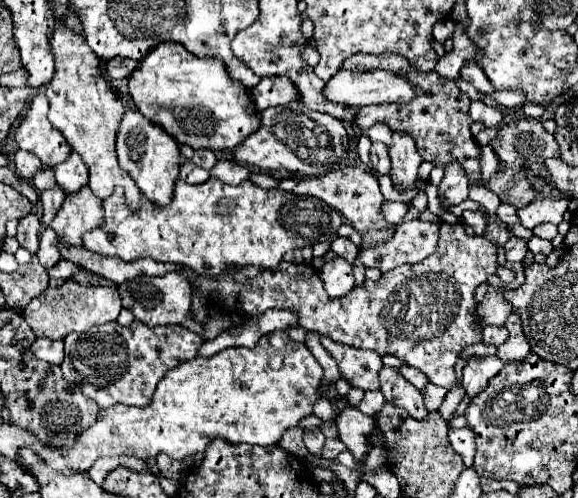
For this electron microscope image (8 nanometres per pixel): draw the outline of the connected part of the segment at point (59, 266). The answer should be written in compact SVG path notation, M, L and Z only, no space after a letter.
M60 259L58 263L56 263L56 267L50 267L48 269L48 275L50 277L60 277L60 279L68 279L72 273L76 273L78 271L78 265L76 263L72 263L72 261L66 261L66 259Z

